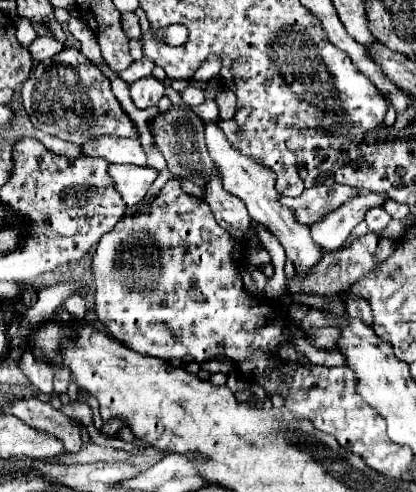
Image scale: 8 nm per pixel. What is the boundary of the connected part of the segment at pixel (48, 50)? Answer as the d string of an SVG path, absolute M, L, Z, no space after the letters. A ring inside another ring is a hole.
M42 34L28 46L28 52L34 60L40 62L40 60L46 60L46 58L58 54L62 48L64 48L64 44L58 42L52 34Z

